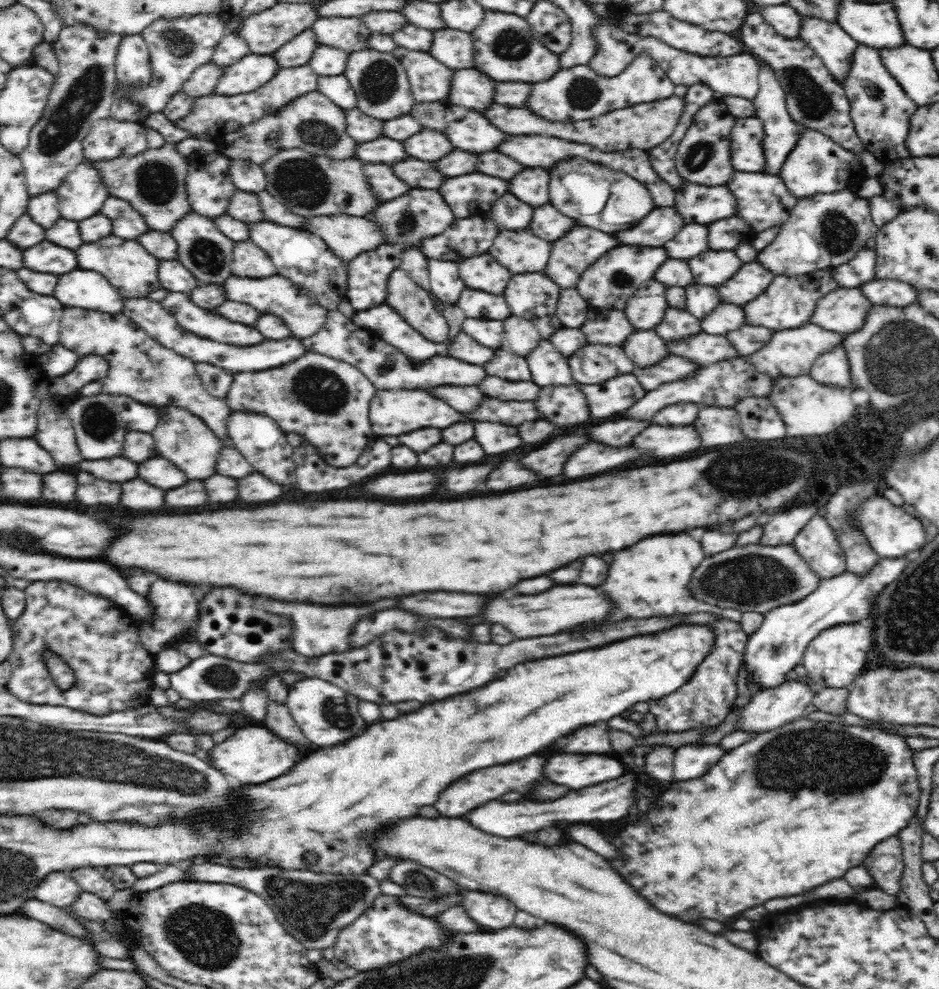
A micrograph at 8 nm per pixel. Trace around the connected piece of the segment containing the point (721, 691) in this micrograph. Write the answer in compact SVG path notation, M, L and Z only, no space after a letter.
M720 617L708 624L714 631L714 648L698 664L694 676L677 691L656 700L649 700L650 713L657 719L660 732L684 732L700 727L715 727L723 723L734 709L738 694L737 678L743 664L748 635L740 623Z

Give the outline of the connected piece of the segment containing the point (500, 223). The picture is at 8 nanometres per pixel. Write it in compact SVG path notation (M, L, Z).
M508 193L496 200L494 206L485 215L496 224L496 229L499 232L520 231L529 229L533 212L533 207L522 203L518 198Z

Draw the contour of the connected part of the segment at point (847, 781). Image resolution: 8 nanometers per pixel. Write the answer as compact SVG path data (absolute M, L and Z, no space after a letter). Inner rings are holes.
M804 717L786 723L780 728L758 733L753 739L724 753L704 774L698 779L686 781L673 781L662 791L657 798L658 806L650 805L647 815L638 813L640 820L630 823L618 832L623 840L619 849L624 854L624 860L614 860L612 866L620 872L620 876L626 876L642 896L646 896L660 912L678 916L680 920L696 924L698 918L712 918L718 922L726 922L728 918L744 912L746 908L758 906L760 902L772 900L772 898L784 898L784 896L796 896L802 892L808 892L820 884L826 884L828 880L842 878L846 870L860 866L868 853L876 846L876 843L894 836L908 826L910 818L918 810L920 802L920 784L916 768L912 761L913 751L908 747L904 737L891 734L882 729L862 727L856 725L834 724L834 722L813 722Z

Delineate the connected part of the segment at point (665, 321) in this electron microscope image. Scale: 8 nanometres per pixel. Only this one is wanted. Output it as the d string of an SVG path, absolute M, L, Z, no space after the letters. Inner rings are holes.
M669 307L654 329L664 342L674 342L687 339L702 331L699 324L700 319L690 314L687 309Z

